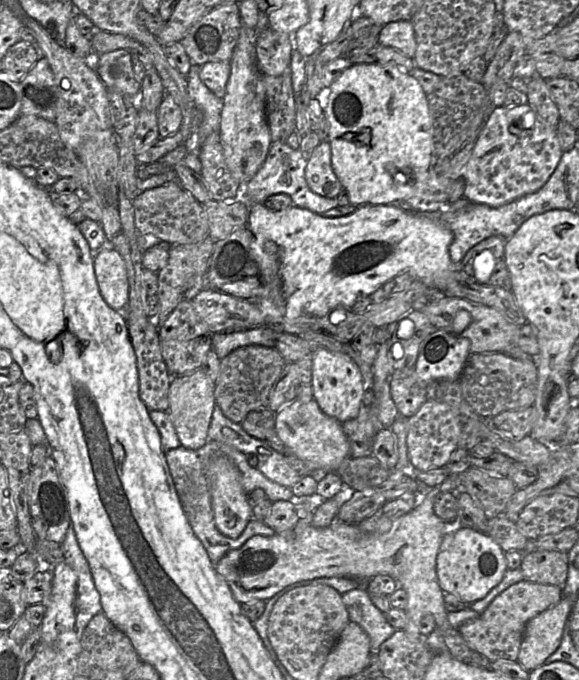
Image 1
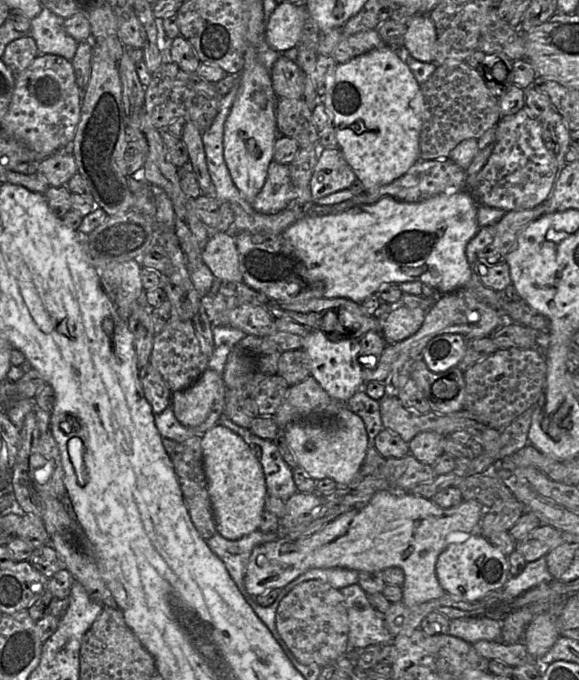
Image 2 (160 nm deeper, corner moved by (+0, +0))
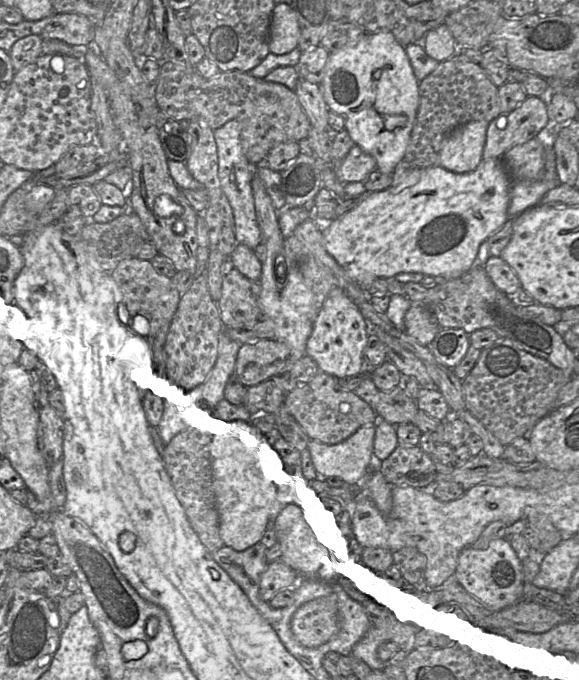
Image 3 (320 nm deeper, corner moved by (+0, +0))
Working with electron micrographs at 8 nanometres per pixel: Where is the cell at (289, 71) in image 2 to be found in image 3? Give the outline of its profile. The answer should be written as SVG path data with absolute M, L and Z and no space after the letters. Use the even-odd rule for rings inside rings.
M300 77L294 92L312 126L319 130L328 131L330 109L323 97L321 87Z

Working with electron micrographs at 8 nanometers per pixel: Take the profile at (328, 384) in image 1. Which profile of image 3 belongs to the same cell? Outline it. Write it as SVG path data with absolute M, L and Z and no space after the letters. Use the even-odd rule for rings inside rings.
M335 287L318 310L305 354L315 361L321 372L336 378L357 376L363 373L362 352L367 339L366 319L346 292Z

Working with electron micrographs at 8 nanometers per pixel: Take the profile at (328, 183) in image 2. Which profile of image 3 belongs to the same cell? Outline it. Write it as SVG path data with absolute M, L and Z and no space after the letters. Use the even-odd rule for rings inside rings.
M355 145L336 169L336 177L344 184L363 183L376 166L375 158Z

